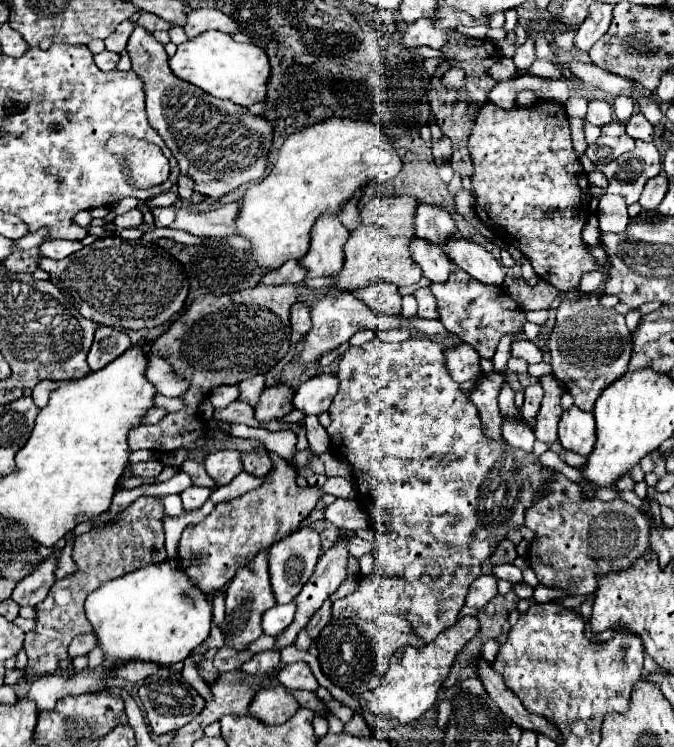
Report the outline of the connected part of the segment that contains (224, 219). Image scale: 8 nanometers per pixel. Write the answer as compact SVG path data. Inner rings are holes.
M238 202L226 204L222 208L210 212L192 212L186 206L168 206L168 208L154 208L154 224L160 228L178 228L194 236L232 236L234 218L238 212Z

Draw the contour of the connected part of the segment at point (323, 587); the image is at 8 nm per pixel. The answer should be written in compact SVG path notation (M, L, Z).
M340 536L340 538L336 540L336 544L320 556L320 560L318 560L318 564L316 564L316 570L312 572L310 580L304 584L302 592L294 598L294 602L296 602L296 606L298 606L296 616L294 616L294 622L276 638L276 646L274 646L274 648L284 648L284 646L292 644L292 640L296 640L296 632L300 632L300 628L304 628L304 626L308 624L310 616L312 616L312 614L322 606L322 602L344 582L344 578L346 578L346 574L348 574L348 568L346 568L346 566L348 566L348 540L350 540L350 536Z

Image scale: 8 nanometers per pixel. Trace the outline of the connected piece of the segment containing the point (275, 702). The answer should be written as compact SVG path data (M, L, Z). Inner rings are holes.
M276 684L256 694L256 700L248 710L248 714L256 716L258 720L264 720L266 724L282 724L298 710L300 710L298 700L284 686Z

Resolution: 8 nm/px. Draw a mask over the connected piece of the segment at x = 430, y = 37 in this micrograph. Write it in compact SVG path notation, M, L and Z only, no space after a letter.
M422 18L412 24L408 24L402 44L404 46L430 46L430 48L442 48L446 44L446 36L452 30L434 30L432 18Z

